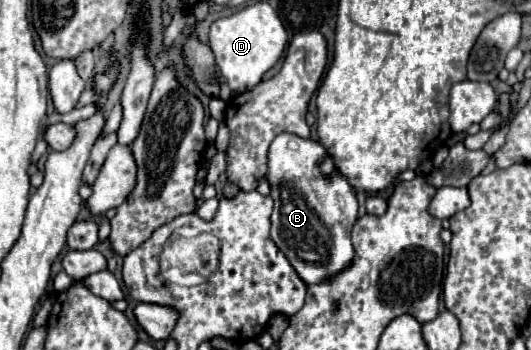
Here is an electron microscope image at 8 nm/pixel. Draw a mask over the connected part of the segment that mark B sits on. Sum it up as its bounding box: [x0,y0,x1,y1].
[266,132,358,284]

